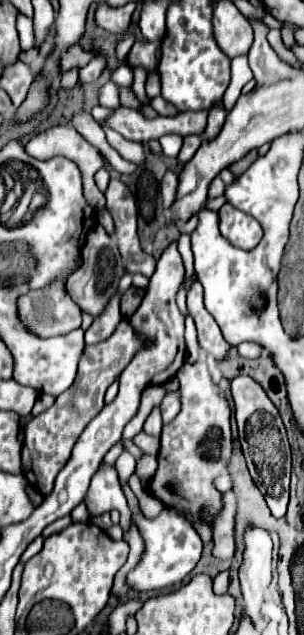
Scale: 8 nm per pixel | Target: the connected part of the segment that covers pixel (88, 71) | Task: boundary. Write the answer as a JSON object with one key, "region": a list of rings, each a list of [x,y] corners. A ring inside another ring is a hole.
{"region":[[[95,57],[95,59],[91,59],[91,61],[89,61],[85,67],[81,67],[81,71],[79,71],[81,83],[91,83],[91,81],[99,79],[101,73],[105,71],[105,67],[107,67],[107,57]]]}

